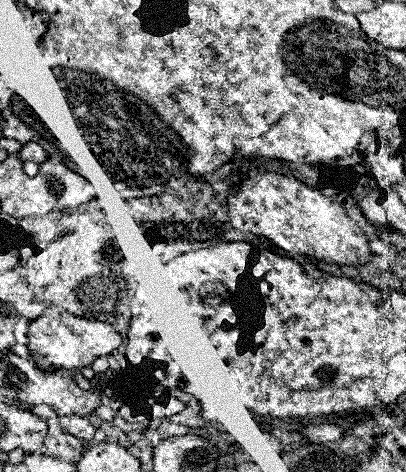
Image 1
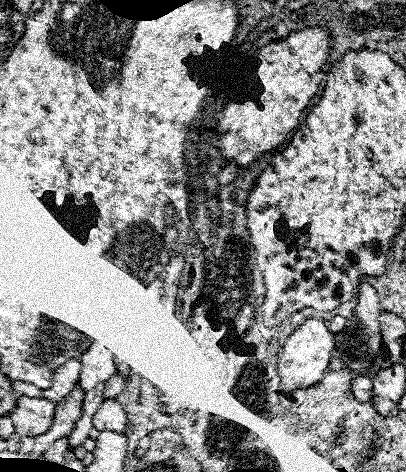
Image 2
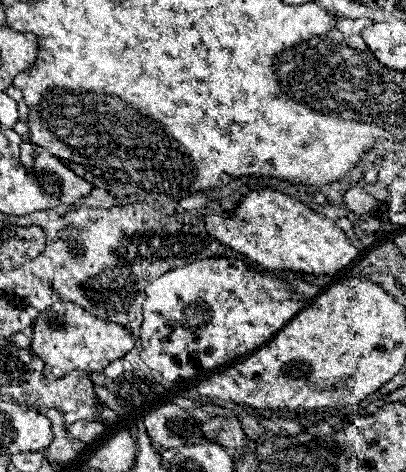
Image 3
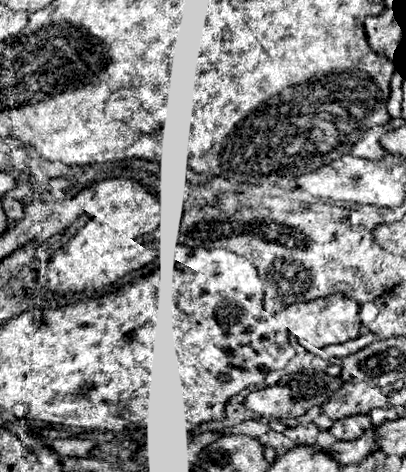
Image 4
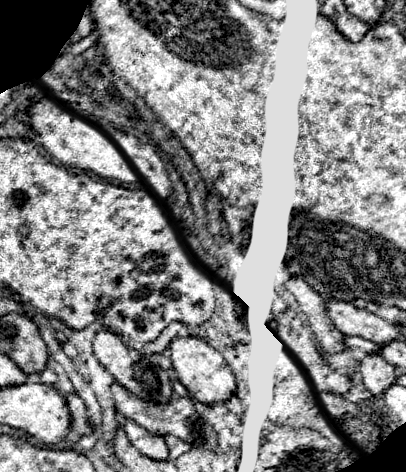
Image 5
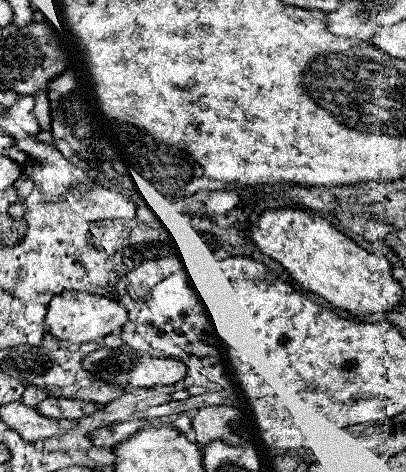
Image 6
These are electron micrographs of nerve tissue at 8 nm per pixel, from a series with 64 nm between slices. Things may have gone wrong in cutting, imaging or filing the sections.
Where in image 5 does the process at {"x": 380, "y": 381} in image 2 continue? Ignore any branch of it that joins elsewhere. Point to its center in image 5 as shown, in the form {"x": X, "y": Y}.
{"x": 153, "y": 446}

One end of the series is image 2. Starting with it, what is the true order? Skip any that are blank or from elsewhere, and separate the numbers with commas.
2, 5, 6, 4, 1, 3

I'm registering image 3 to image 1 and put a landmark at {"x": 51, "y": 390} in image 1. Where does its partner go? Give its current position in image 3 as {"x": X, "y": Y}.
{"x": 61, "y": 392}

